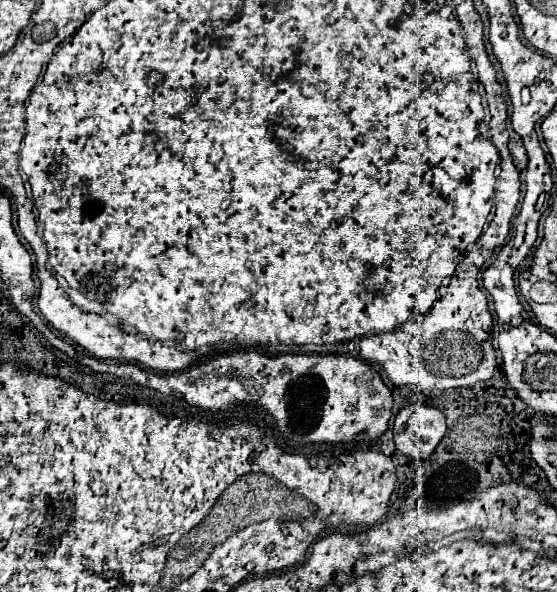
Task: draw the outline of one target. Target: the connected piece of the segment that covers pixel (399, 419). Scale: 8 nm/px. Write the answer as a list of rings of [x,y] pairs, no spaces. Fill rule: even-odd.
[[[414,403],[394,419],[394,443],[402,455],[430,457],[446,435],[446,417],[440,409]]]

